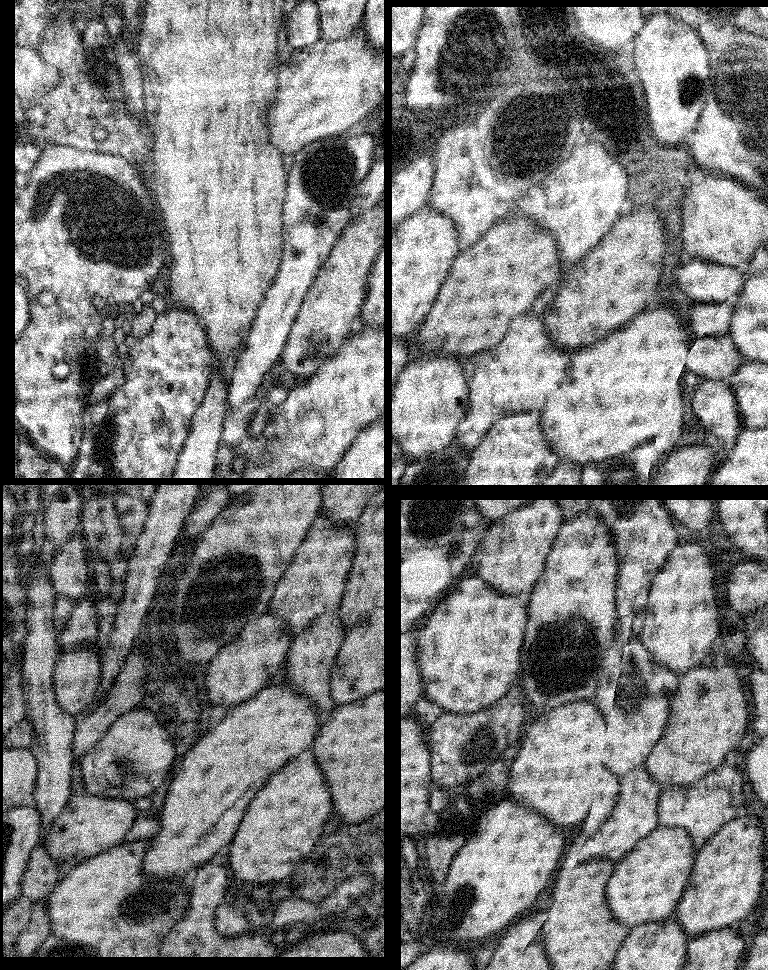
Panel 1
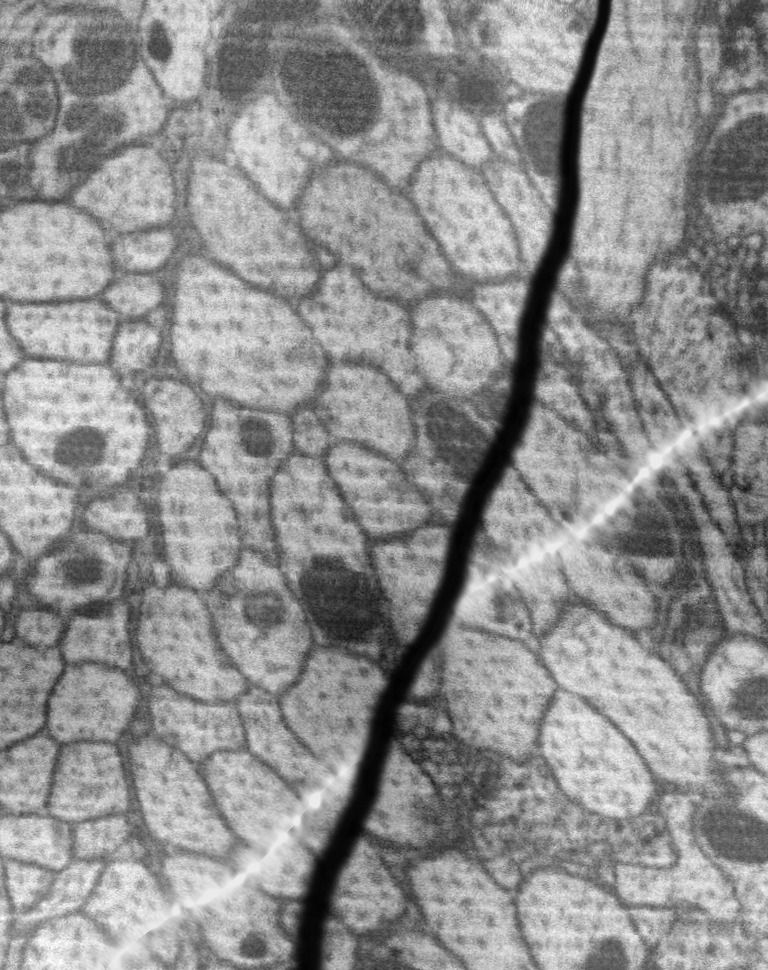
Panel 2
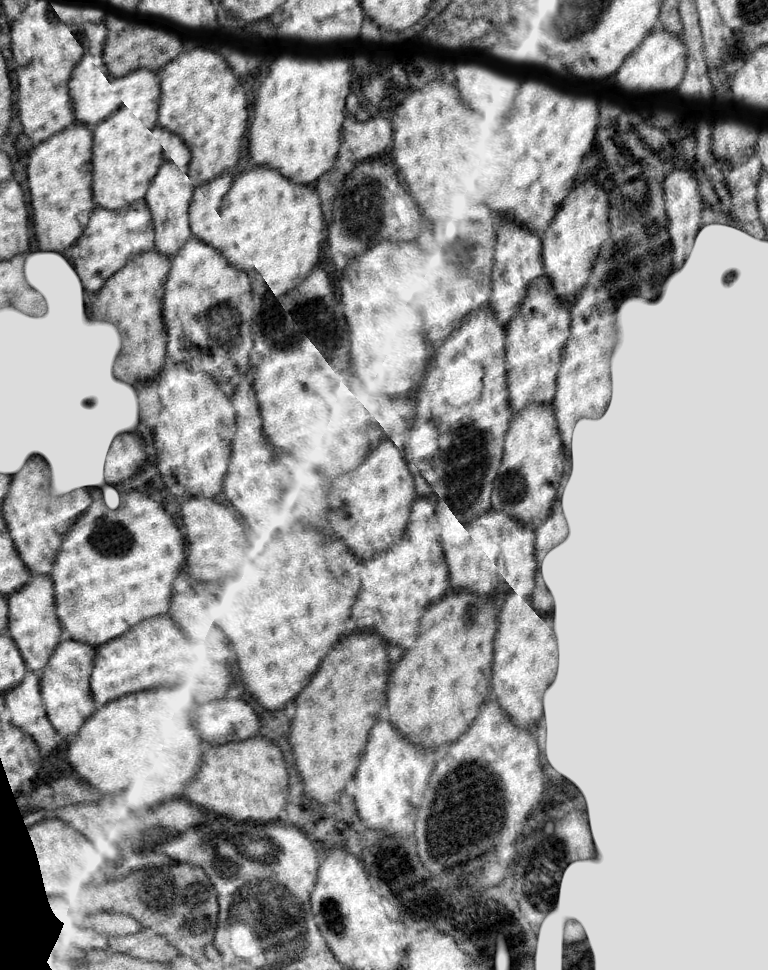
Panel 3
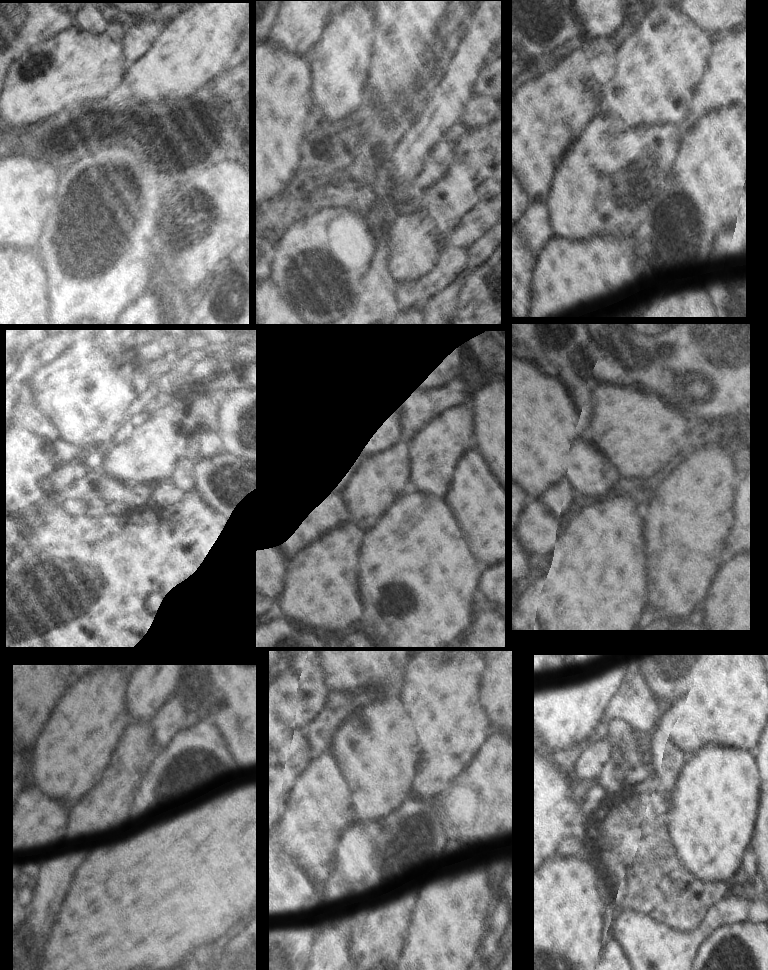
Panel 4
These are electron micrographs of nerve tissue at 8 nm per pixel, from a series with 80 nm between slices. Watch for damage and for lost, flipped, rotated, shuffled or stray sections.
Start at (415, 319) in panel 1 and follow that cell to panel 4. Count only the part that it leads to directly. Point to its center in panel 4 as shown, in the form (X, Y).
(74, 750)

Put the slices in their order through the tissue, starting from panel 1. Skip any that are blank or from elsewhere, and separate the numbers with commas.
1, 2, 3, 4

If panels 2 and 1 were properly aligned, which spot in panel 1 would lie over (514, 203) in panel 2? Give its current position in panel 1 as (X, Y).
(375, 239)

